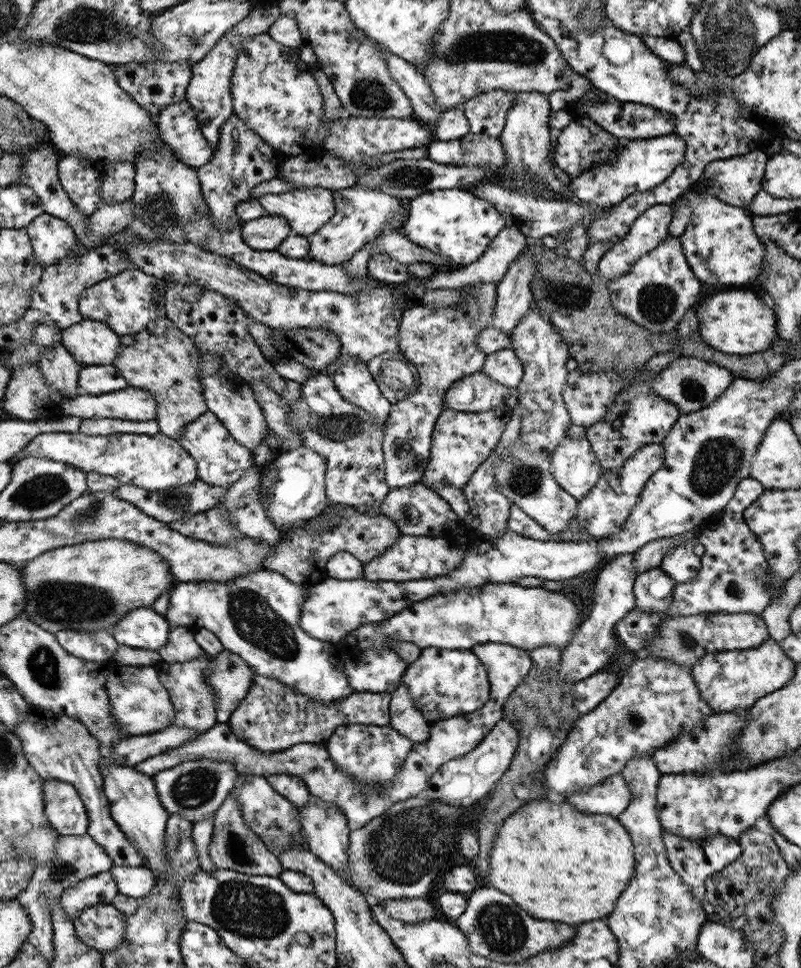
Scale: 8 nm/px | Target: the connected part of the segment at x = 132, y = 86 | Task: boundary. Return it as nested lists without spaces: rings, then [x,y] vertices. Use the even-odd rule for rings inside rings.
[[[129,62],[115,66],[115,74],[119,85],[139,103],[139,106],[148,111],[157,124],[160,111],[166,105],[185,100],[187,86],[191,82],[191,68],[192,64],[189,62]]]

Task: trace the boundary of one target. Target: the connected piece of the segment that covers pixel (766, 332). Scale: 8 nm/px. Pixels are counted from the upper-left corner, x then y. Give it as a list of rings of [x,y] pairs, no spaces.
[[[720,292],[702,302],[698,308],[700,320],[699,338],[724,354],[754,354],[772,347],[777,334],[777,316],[768,308],[760,296],[753,292]]]

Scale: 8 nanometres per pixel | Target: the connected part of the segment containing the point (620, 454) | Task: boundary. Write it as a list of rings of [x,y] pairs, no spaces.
[[[642,381],[619,394],[608,414],[596,424],[587,427],[586,437],[604,473],[616,474],[619,468],[637,450],[650,443],[661,443],[675,426],[681,413],[676,405],[649,390],[649,383]]]

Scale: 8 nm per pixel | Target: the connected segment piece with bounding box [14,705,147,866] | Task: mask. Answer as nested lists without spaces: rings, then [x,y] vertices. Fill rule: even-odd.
[[[30,705],[24,721],[16,727],[14,734],[22,742],[26,760],[42,780],[68,782],[82,796],[87,813],[90,815],[90,828],[87,833],[106,852],[113,866],[146,866],[147,860],[144,860],[144,855],[136,850],[131,839],[124,834],[110,812],[99,768],[100,758],[104,756],[104,748],[92,736],[91,731],[80,721],[70,719],[68,716],[50,715],[46,710]]]

